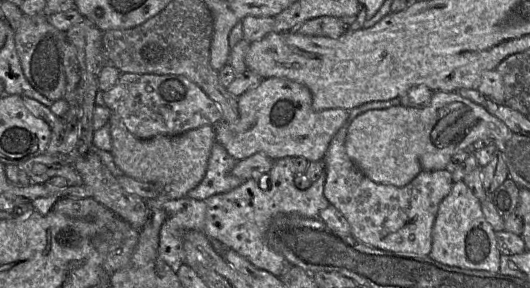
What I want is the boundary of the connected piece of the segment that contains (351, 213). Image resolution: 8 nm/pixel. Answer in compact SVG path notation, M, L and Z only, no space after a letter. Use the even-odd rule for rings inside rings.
M346 121L335 134L322 159L325 198L346 218L350 234L361 243L394 253L428 256L439 204L454 184L451 173L446 170L422 171L402 187L375 183L355 167L341 143L349 124Z

